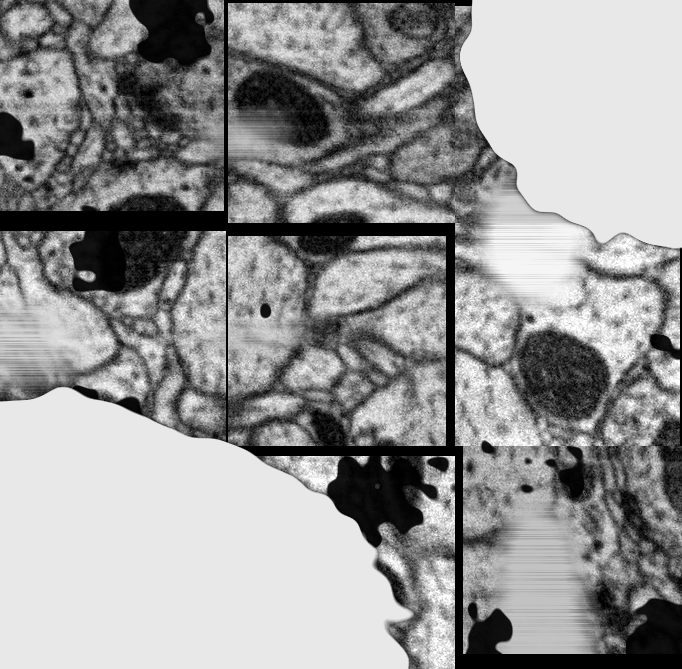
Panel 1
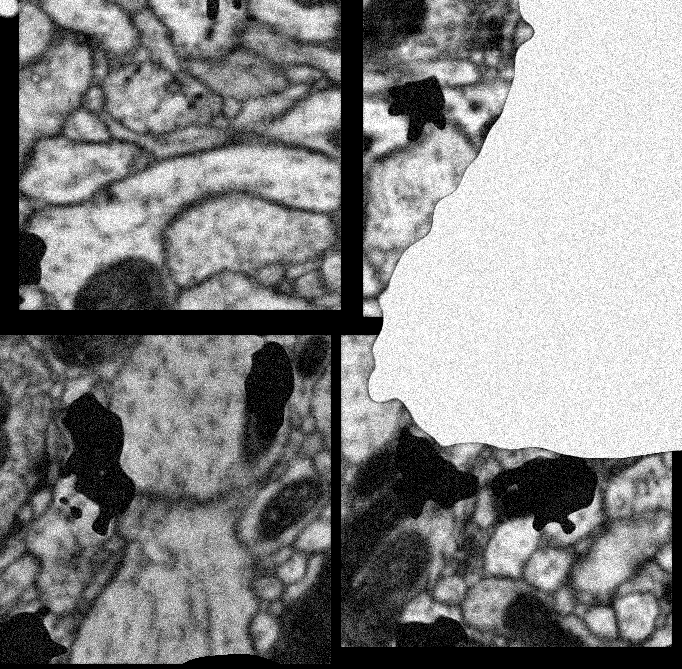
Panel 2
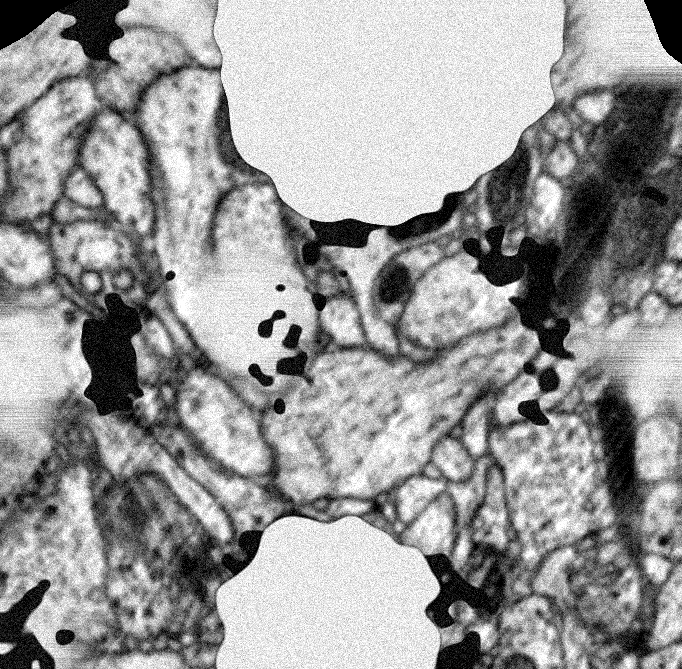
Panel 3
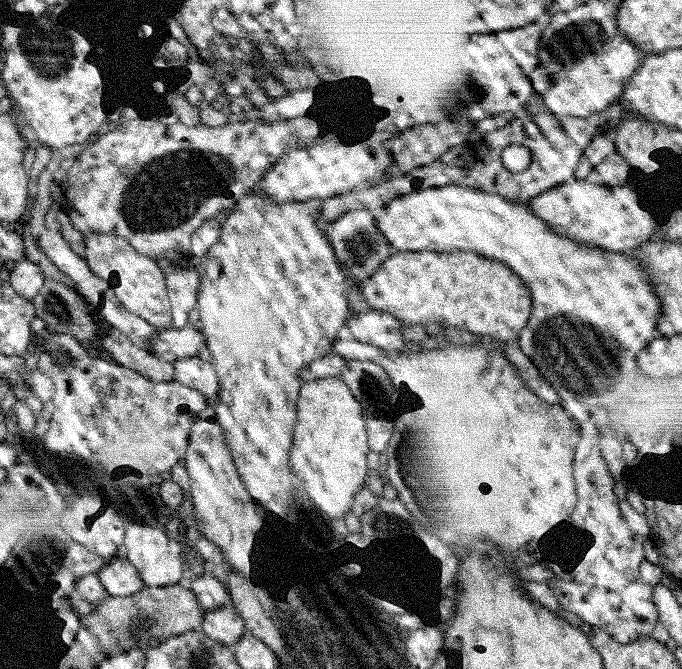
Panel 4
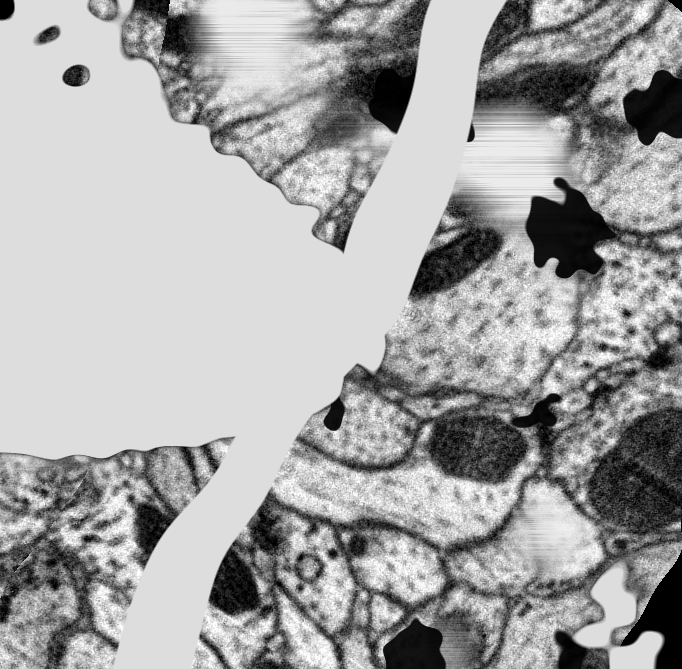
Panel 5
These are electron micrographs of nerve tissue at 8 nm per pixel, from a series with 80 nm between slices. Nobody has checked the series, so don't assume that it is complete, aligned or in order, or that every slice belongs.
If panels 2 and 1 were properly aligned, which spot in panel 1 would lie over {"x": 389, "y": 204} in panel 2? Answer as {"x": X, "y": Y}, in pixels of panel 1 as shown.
{"x": 280, "y": 303}

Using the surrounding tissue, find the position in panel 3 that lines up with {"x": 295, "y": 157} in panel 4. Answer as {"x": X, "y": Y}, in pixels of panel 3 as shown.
{"x": 239, "y": 469}

